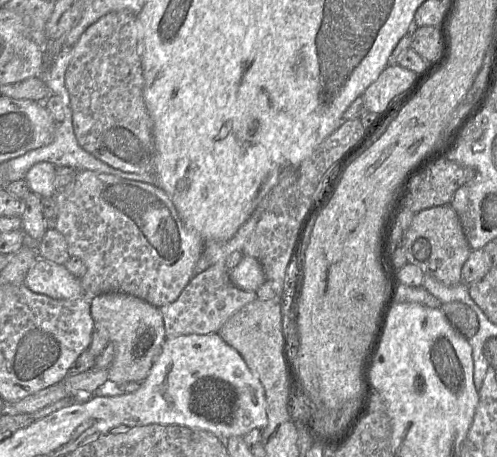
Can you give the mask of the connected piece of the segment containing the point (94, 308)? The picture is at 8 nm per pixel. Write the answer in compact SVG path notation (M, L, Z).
M121 292L102 293L89 297L89 300L94 328L105 330L109 342L114 345L115 349L113 361L108 368L109 381L116 385L127 382L142 382L147 377L166 340L164 321L160 309L143 299Z

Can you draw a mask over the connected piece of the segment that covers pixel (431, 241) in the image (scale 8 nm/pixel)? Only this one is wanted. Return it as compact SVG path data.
M450 205L424 209L413 217L403 238L407 262L418 266L446 286L461 283L461 271L472 250L465 237L460 219Z

